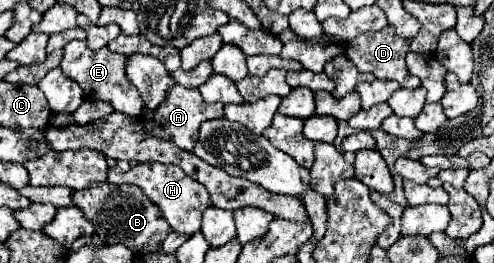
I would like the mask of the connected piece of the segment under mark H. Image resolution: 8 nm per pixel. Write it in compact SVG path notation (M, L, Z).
M137 163L129 171L121 171L119 167L113 167L109 169L109 181L117 185L127 183L127 185L139 187L161 209L169 227L175 233L183 233L183 235L195 235L201 229L203 211L211 205L207 189L201 183L193 181L193 177L189 177L181 167L175 167L175 165Z

